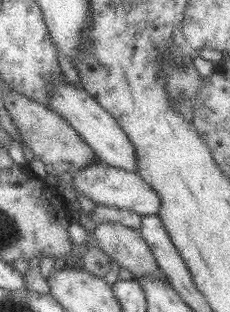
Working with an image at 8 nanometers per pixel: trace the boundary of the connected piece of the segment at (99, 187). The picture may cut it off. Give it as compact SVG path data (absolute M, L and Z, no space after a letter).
M104 162L90 164L72 173L73 187L96 204L123 208L140 216L157 215L160 210L160 195L136 172L114 168Z

